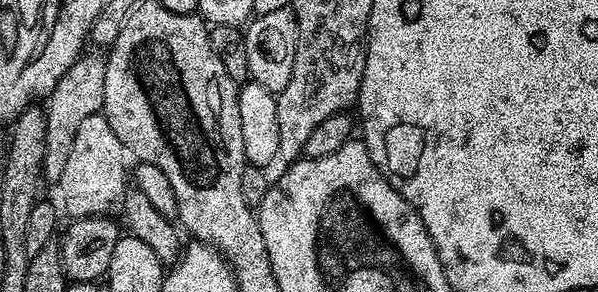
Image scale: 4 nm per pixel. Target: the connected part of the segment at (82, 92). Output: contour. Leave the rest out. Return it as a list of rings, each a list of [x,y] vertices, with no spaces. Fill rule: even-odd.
[[[94,52],[98,54],[83,53],[72,64],[72,68],[68,68],[68,72],[64,72],[64,76],[60,76],[60,80],[56,84],[56,88],[45,99],[44,109],[46,114],[46,160],[44,163],[44,178],[50,184],[57,183],[58,178],[64,172],[64,164],[68,161],[68,152],[72,152],[72,144],[76,140],[76,132],[80,128],[83,120],[88,120],[88,116],[99,113],[104,104],[104,72],[106,71],[106,54],[102,52]]]

